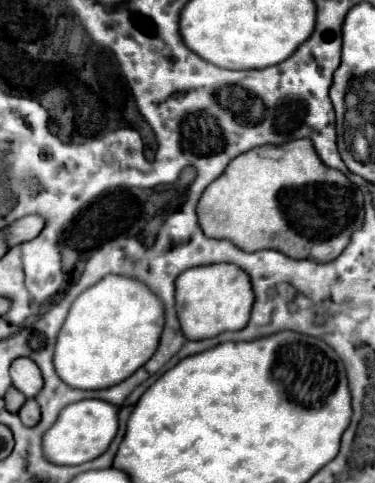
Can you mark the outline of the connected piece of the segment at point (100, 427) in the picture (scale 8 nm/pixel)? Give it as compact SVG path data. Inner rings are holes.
M98 398L74 402L60 412L52 430L44 434L44 454L54 464L64 464L64 466L84 464L104 454L110 442L114 440L116 432L118 432L118 406Z

